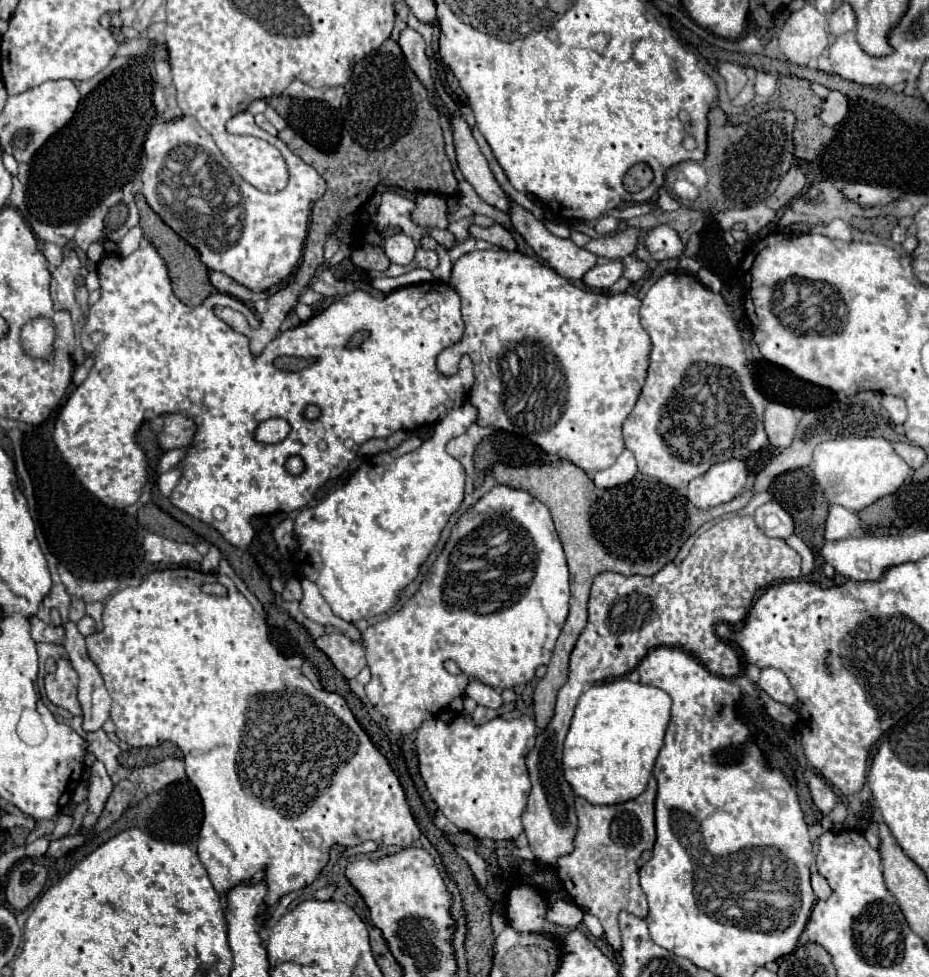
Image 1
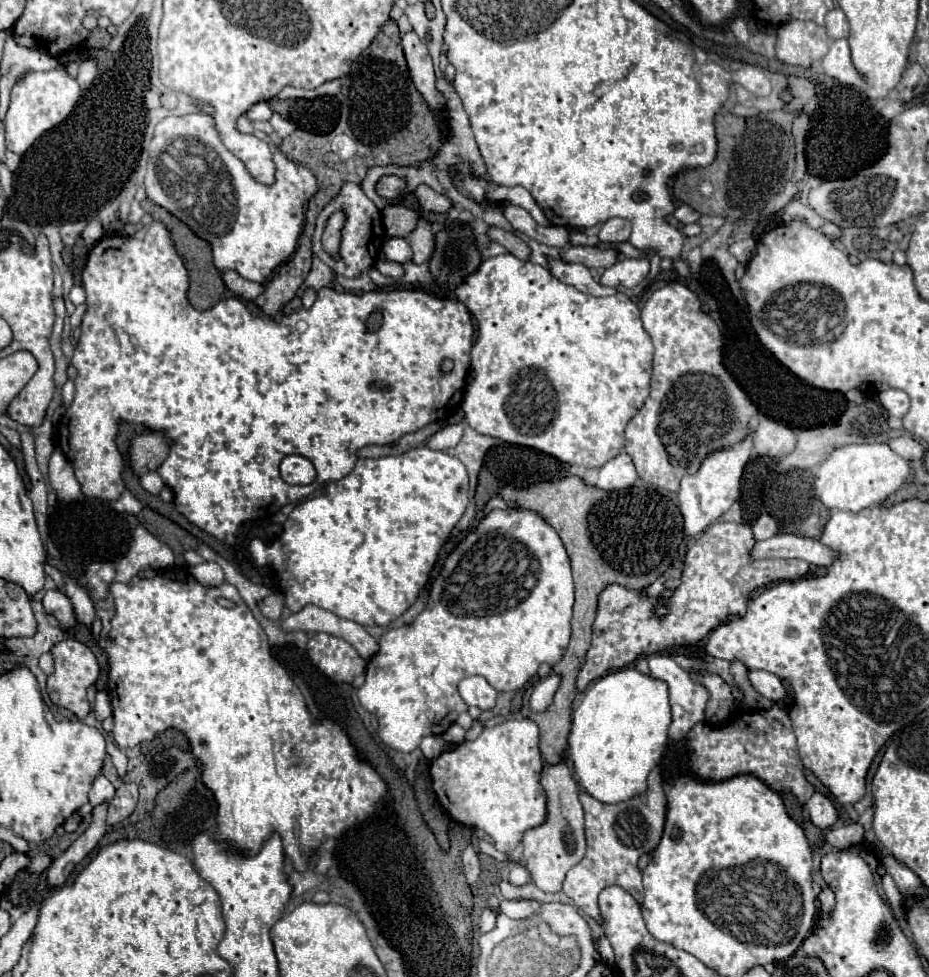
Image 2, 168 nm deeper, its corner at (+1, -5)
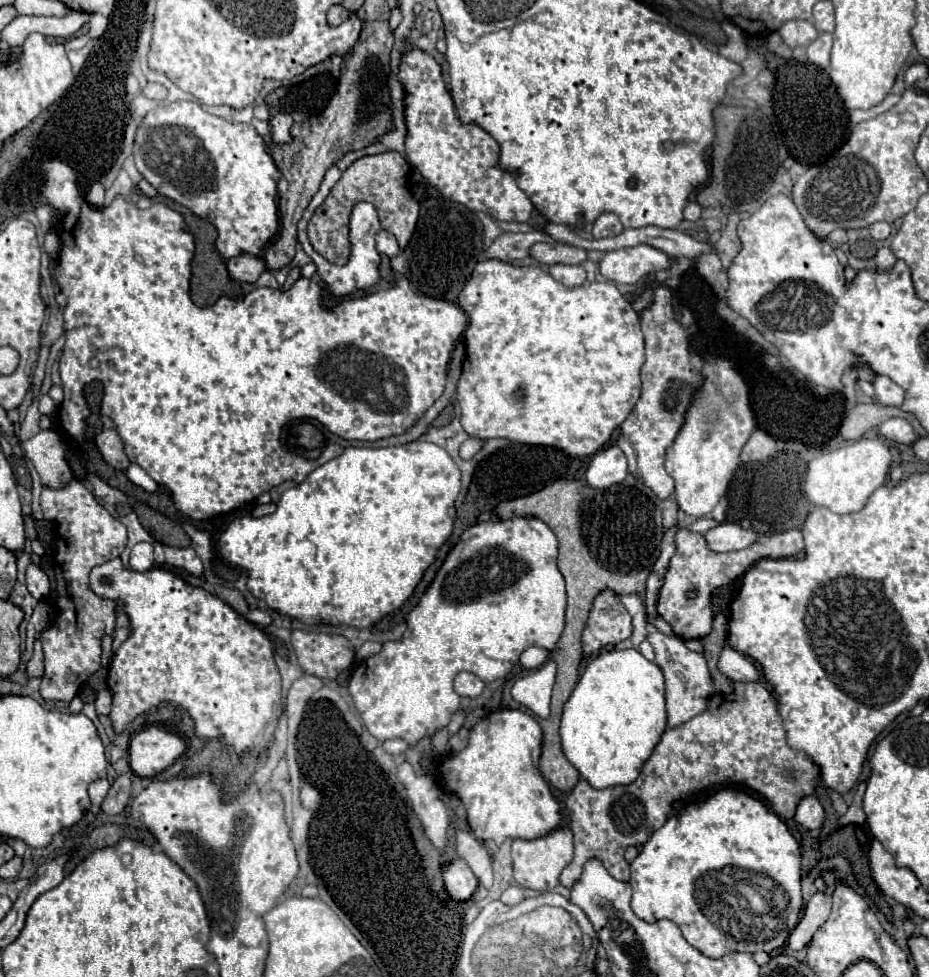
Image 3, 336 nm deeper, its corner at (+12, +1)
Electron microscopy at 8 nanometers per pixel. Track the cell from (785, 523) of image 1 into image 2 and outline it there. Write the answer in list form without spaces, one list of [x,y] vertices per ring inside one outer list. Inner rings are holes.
[[[761,514],[757,522],[753,524],[753,536],[755,540],[765,540],[777,534],[777,522],[769,514]]]

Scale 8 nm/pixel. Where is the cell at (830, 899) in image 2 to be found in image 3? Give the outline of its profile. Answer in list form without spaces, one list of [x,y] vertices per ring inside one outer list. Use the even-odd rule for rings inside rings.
[[[816,892],[810,902],[806,904],[804,916],[794,928],[794,932],[788,938],[788,948],[792,950],[802,950],[806,942],[814,936],[814,932],[828,920],[832,908],[832,898],[826,892]]]

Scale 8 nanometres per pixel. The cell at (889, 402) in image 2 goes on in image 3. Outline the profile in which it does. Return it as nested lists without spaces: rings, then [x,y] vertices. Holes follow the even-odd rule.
[[[876,376],[874,390],[878,402],[884,406],[900,406],[904,402],[904,390],[900,390],[900,386],[896,386],[888,376]]]

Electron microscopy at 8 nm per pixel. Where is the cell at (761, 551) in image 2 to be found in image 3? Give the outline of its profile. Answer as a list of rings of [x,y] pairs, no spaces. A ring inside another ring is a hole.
[[[722,524],[718,528],[708,530],[706,534],[706,542],[710,546],[710,550],[714,552],[732,552],[732,550],[744,550],[752,544],[756,544],[762,534],[752,530],[752,528],[742,528],[738,524]]]

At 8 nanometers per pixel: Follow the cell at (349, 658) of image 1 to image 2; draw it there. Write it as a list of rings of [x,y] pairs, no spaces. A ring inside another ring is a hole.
[[[313,634],[307,642],[311,662],[333,682],[353,682],[357,674],[365,672],[365,660],[355,648],[331,634]]]

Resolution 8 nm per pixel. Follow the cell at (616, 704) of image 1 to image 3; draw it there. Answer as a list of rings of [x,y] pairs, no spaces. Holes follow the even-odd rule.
[[[606,650],[590,660],[564,704],[562,750],[592,788],[632,784],[666,730],[664,674],[638,650]]]

